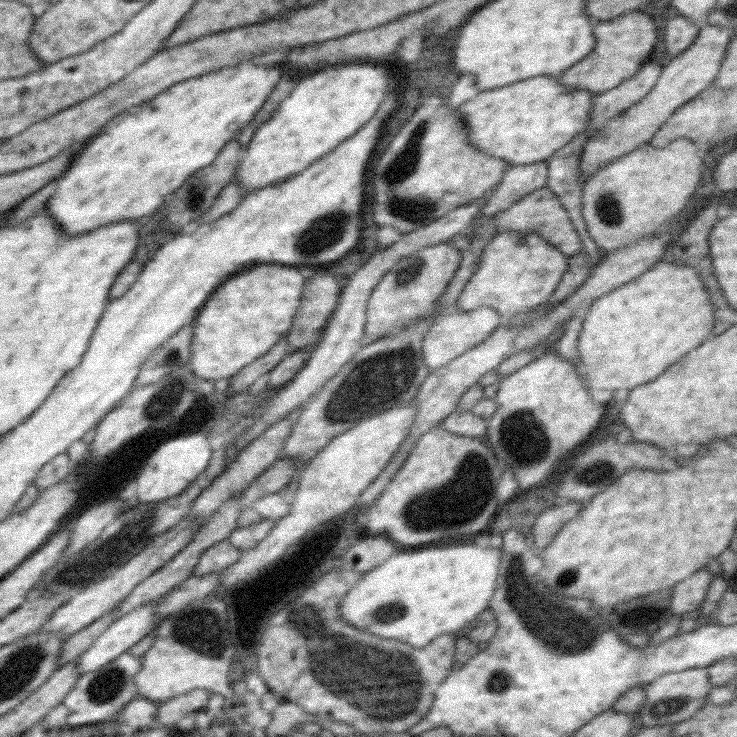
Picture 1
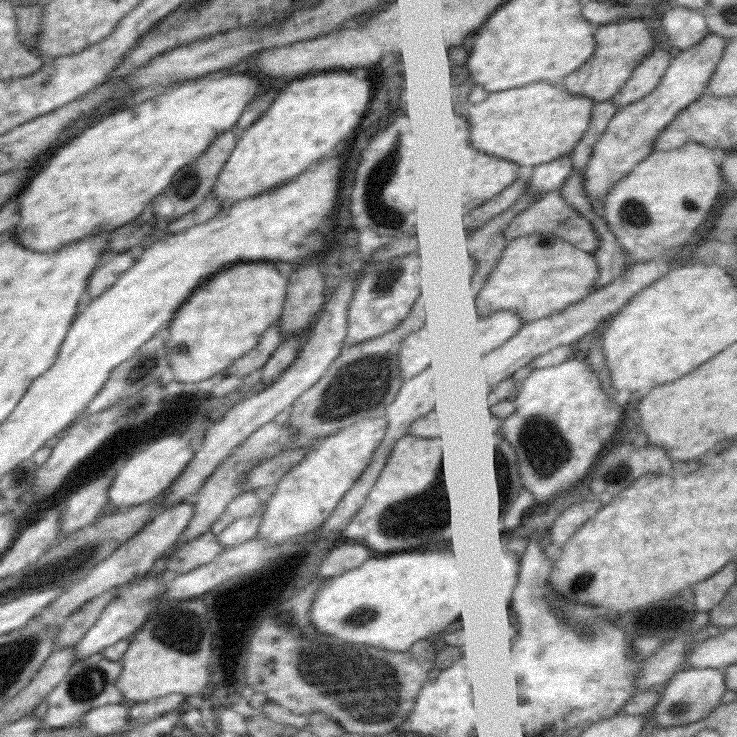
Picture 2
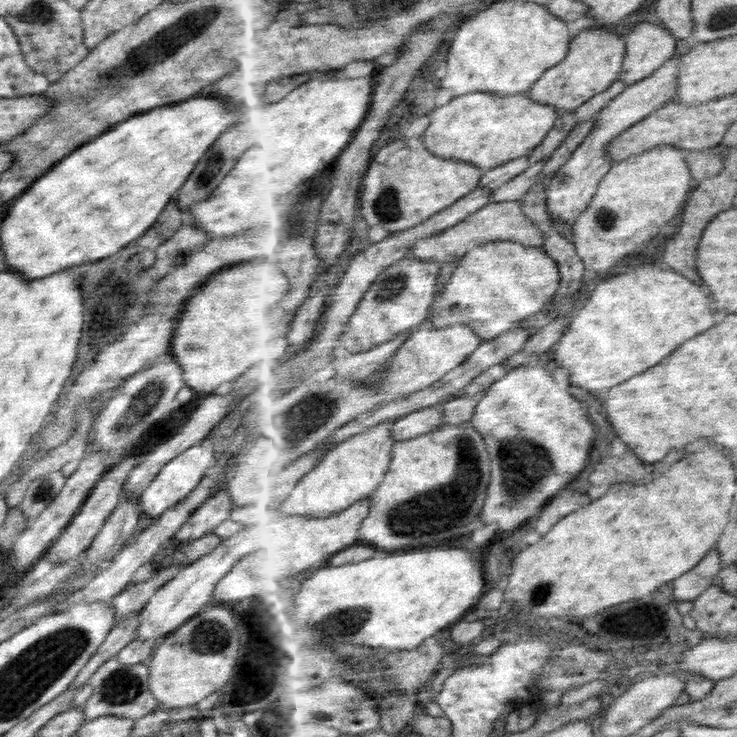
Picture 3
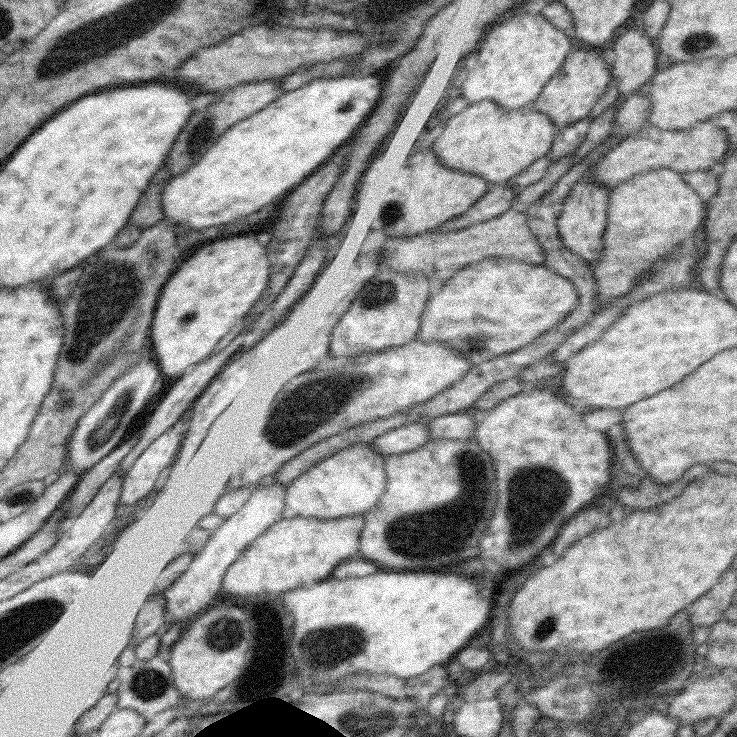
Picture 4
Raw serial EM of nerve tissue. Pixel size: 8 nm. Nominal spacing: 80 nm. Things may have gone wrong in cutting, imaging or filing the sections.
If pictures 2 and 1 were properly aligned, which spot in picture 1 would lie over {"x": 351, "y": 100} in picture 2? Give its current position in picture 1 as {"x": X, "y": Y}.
{"x": 367, "y": 99}

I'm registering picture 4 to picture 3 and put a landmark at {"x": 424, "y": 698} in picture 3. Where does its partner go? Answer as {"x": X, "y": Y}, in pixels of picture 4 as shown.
{"x": 438, "y": 720}

